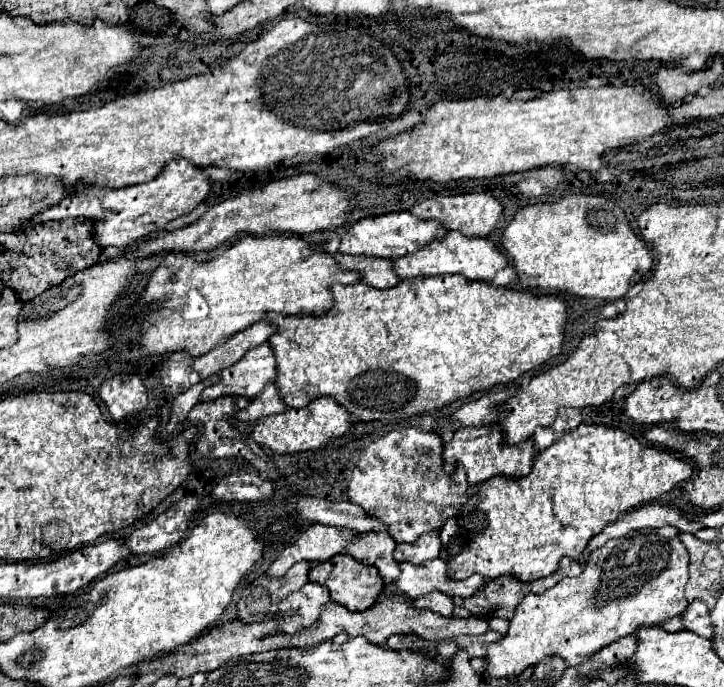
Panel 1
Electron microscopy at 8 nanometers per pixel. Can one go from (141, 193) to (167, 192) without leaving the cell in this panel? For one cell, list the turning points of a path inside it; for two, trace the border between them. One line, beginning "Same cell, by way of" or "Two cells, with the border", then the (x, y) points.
Same cell, by way of (144, 202), (161, 195)

